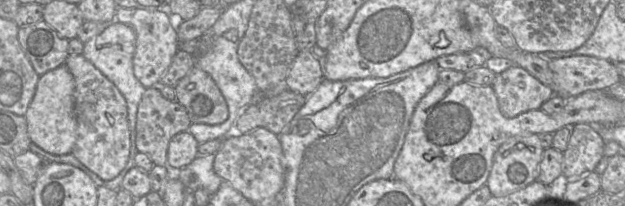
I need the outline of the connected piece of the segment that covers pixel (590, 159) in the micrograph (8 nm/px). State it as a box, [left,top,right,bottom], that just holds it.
[562,123,606,180]

